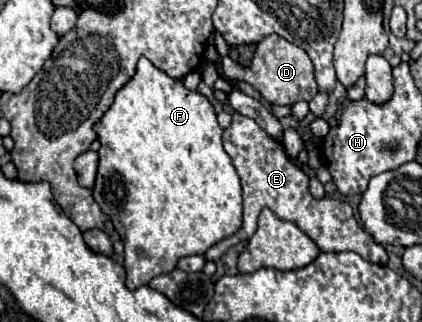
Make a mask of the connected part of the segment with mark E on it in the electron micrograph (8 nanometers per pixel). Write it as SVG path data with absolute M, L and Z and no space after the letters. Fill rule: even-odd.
M242 114L232 116L232 126L224 130L224 150L232 158L232 164L240 176L244 196L244 222L236 234L210 246L206 250L206 260L218 260L230 246L242 240L250 240L250 236L256 232L256 220L260 210L270 208L278 218L294 222L308 238L314 240L314 244L318 244L320 252L352 250L364 256L364 260L372 260L374 264L386 264L386 250L376 244L362 226L358 226L350 204L336 198L316 200L308 192L308 176L286 156L282 144L272 140L252 118L246 118Z

